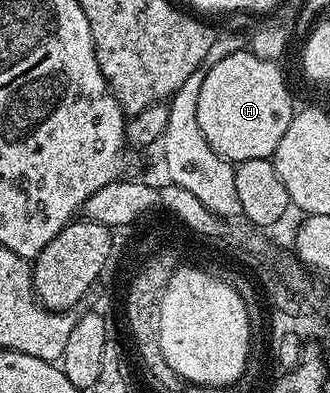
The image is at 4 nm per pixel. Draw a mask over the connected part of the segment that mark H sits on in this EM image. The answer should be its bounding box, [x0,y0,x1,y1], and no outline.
[197,49,296,165]

